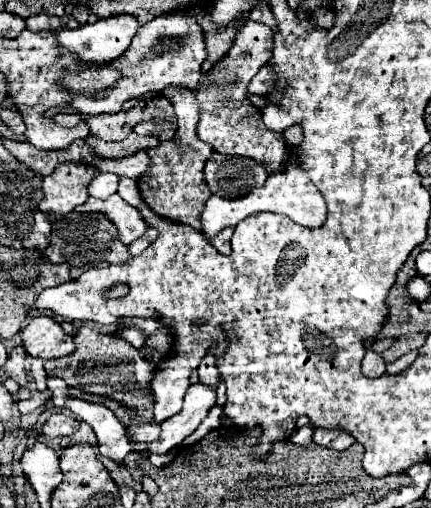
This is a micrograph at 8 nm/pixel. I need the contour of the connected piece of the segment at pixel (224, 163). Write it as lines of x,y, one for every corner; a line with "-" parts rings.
213,157
205,165
205,181
209,189
221,197
237,199
245,193
261,187
267,179
267,171
247,157

